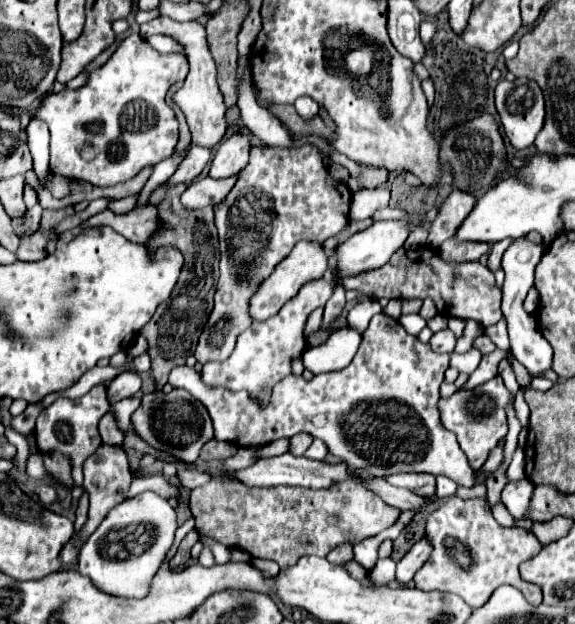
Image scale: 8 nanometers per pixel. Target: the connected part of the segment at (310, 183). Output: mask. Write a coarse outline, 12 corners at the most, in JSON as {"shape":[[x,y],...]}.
{"shape":[[318,146],[250,148],[214,206],[222,260],[194,352],[232,354],[296,242],[348,224]]}

